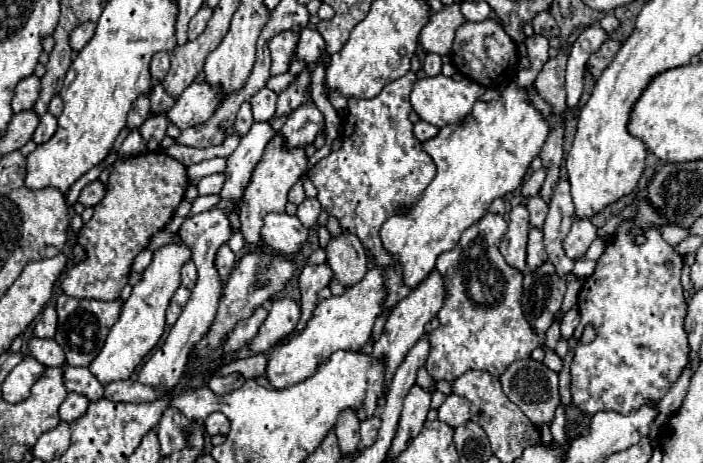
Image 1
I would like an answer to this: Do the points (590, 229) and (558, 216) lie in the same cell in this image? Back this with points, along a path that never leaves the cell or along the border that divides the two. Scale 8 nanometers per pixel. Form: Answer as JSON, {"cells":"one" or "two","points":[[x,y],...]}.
{"cells":"two","points":[[576,219],[562,244],[565,255],[576,260]]}

